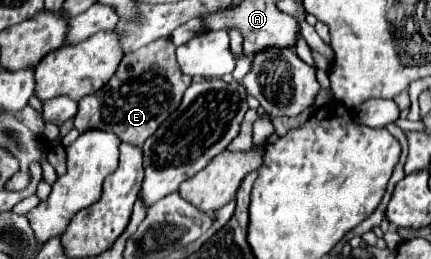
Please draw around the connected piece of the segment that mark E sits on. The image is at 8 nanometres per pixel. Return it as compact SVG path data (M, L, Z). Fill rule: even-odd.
M171 37L157 39L147 47L125 55L105 89L101 89L101 93L95 93L93 97L83 97L79 101L79 111L73 125L79 133L85 133L89 129L111 131L123 143L141 147L157 131L157 127L177 109L189 85L191 77L181 73Z

